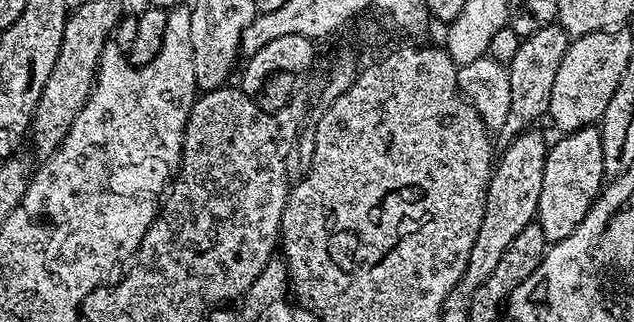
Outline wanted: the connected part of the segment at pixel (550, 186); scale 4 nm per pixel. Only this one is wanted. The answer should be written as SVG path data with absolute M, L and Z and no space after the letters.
M599 127L578 128L563 133L559 138L561 140L557 144L549 147L548 157L544 159L542 198L538 198L536 211L542 234L546 234L549 245L557 244L562 238L570 238L570 234L578 230L606 180Z

